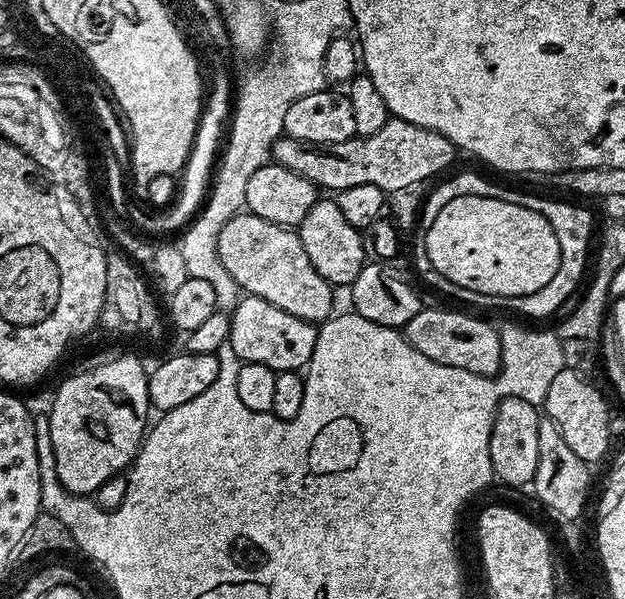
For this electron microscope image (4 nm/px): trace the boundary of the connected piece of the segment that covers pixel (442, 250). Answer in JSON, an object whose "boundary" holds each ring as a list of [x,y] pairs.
{"boundary":[[[460,196],[443,206],[443,210],[435,217],[429,229],[423,232],[427,258],[443,278],[455,282],[455,286],[475,290],[491,296],[522,296],[535,294],[535,290],[543,290],[551,278],[555,278],[555,270],[559,270],[561,261],[561,240],[555,238],[555,230],[551,230],[551,222],[543,218],[535,210],[527,210],[527,206],[519,206],[515,202],[503,202],[499,198]]]}

